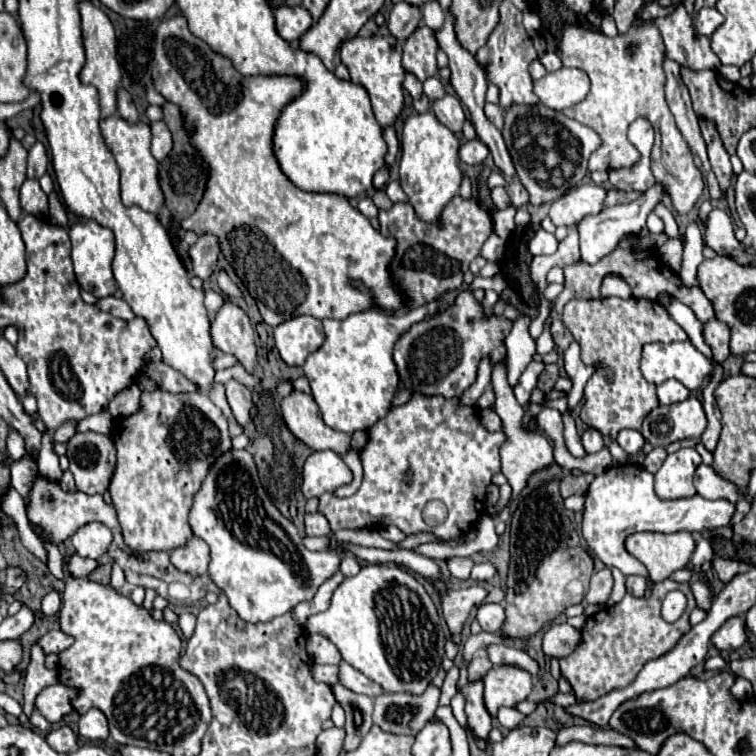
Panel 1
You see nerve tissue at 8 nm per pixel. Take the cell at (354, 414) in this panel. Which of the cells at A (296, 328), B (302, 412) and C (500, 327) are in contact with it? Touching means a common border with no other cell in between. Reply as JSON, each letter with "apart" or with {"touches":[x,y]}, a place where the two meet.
{"A":{"touches":[320,346]},"B":{"touches":[323,419]},"C":{"touches":[401,333]}}

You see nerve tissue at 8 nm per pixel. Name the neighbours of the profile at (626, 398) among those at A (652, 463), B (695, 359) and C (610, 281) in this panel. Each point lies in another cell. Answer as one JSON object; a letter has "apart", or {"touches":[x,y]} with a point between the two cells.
{"A":"apart","B":{"touches":[663,342]},"C":{"touches":[617,297]}}

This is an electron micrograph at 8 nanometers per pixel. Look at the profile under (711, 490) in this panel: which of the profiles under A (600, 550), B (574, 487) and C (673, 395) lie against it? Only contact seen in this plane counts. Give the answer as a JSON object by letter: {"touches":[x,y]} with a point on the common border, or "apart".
{"A":{"touches":[715,499]},"B":"apart","C":"apart"}

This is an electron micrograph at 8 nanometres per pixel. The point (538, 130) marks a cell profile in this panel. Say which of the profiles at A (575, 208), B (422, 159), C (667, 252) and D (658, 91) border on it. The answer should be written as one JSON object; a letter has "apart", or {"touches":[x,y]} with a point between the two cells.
{"A":{"touches":[565,193]},"B":"apart","C":"apart","D":{"touches":[588,127]}}

